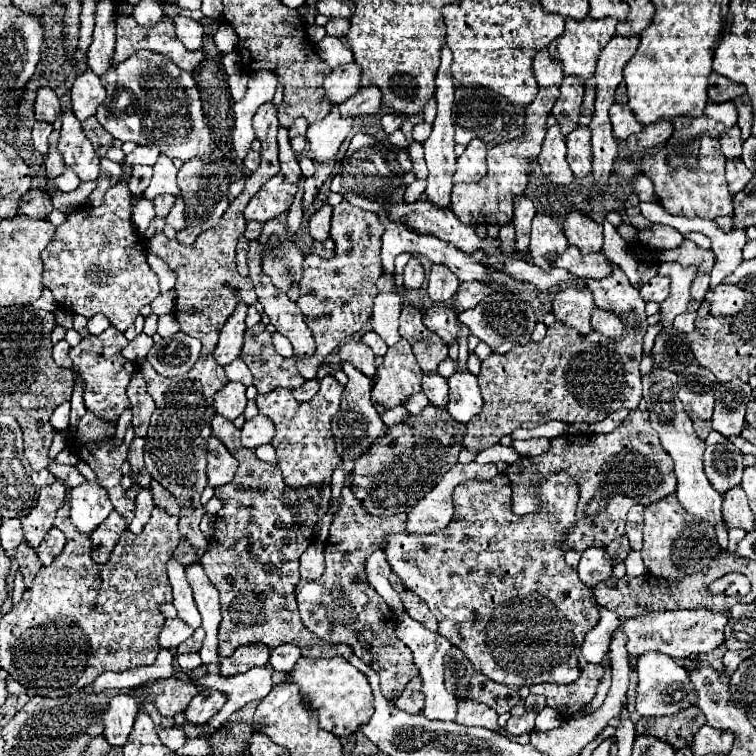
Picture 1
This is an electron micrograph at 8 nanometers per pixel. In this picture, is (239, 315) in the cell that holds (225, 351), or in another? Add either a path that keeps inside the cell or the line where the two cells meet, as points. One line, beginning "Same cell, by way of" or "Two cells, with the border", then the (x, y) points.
Same cell, by way of (231, 332)

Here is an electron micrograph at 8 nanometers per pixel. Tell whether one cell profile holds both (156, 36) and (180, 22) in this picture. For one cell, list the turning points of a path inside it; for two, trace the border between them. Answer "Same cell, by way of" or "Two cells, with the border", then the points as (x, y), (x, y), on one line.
Two cells, with the border (172, 18), (174, 34), (185, 45), (186, 50), (190, 52), (202, 50)

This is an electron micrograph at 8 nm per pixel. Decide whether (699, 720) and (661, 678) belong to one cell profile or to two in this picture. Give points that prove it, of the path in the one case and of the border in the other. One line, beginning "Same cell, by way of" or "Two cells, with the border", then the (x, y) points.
Two cells, with the border (637, 717), (649, 718), (676, 715), (677, 713), (680, 713), (681, 711), (684, 711), (685, 709), (688, 709), (689, 707), (696, 705)

